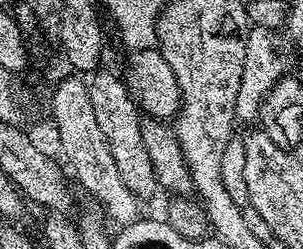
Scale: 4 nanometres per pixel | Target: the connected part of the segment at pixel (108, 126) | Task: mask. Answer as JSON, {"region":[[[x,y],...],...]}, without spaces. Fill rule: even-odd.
{"region":[[[99,69],[89,76],[88,86],[92,97],[92,113],[100,125],[100,133],[104,133],[104,141],[108,141],[108,149],[112,149],[112,161],[116,161],[116,169],[120,169],[120,177],[124,185],[139,197],[150,195],[159,190],[158,179],[153,171],[152,161],[148,157],[148,149],[144,147],[141,136],[141,123],[138,104],[126,87],[126,80],[121,74],[113,75],[107,69]]]}

